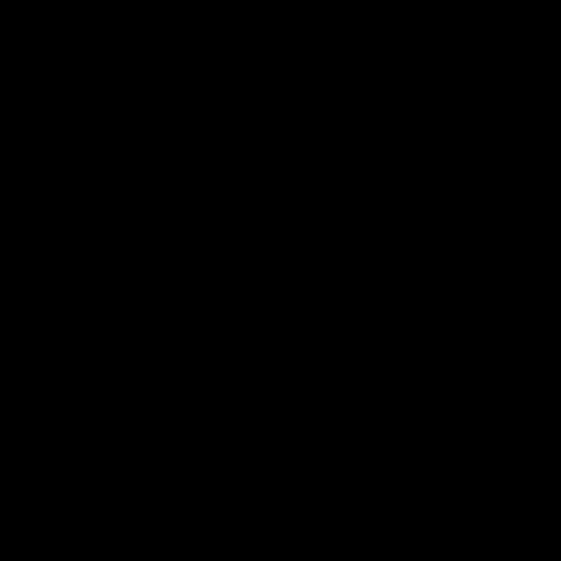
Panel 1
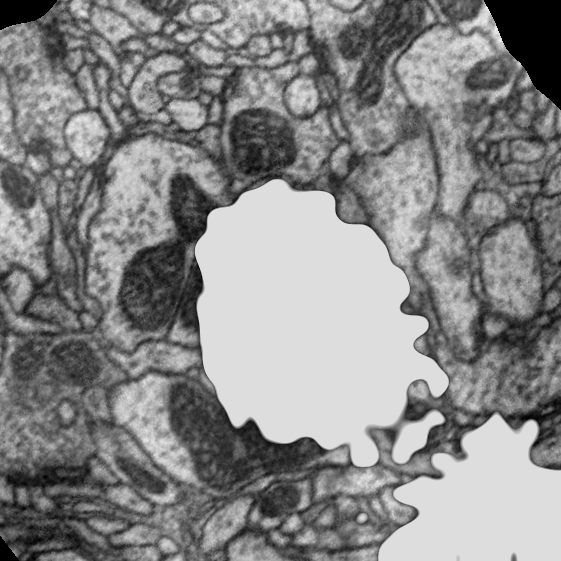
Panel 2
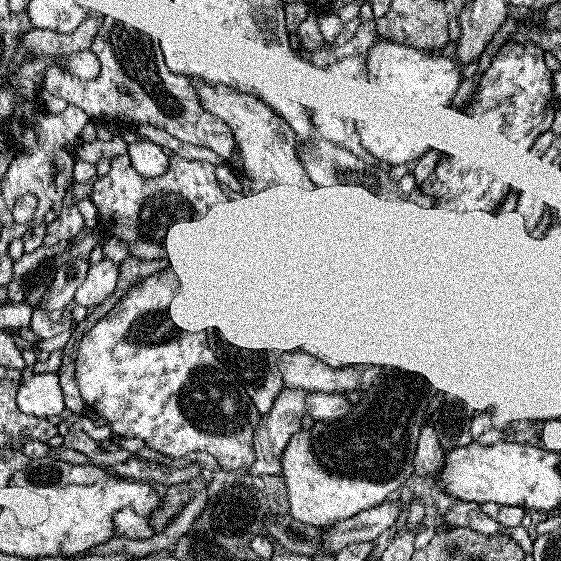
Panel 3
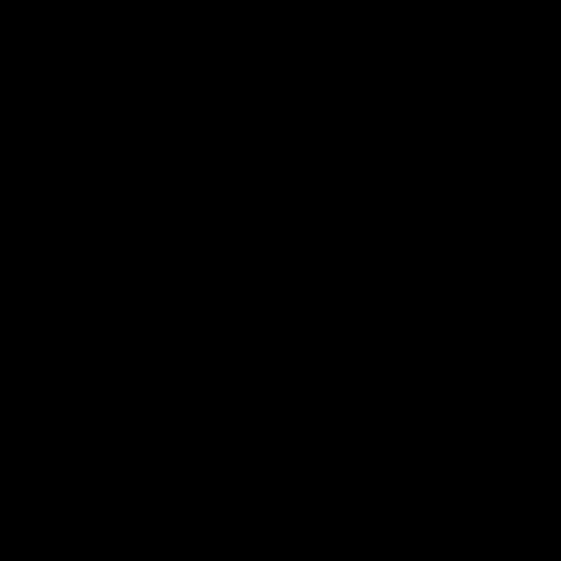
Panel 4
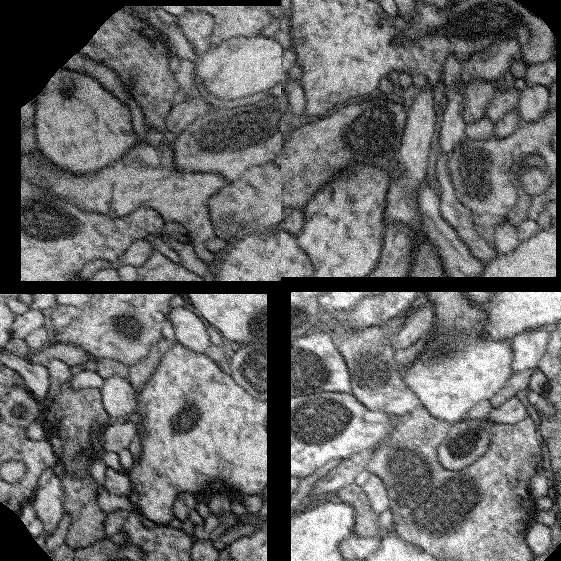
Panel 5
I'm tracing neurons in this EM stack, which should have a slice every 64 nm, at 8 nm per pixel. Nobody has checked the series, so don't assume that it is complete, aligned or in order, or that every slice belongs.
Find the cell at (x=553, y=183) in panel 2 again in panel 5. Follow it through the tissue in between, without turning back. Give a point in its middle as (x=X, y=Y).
(x=197, y=26)

